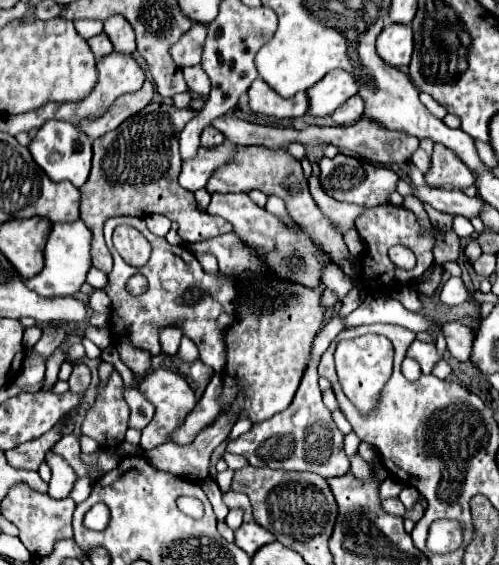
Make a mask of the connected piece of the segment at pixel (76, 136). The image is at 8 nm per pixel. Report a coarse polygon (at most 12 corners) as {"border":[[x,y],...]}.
{"border":[[50,120],[28,150],[52,182],[88,180],[92,142]]}

